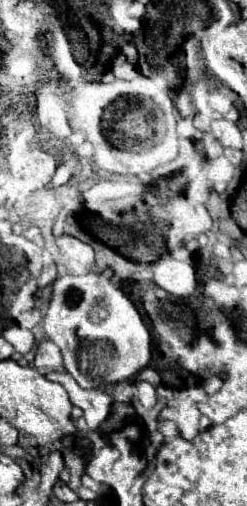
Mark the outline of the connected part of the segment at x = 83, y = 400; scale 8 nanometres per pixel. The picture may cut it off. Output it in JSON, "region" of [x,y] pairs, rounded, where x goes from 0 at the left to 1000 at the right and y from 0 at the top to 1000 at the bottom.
{"region":[[[267,731],[186,735],[178,747],[219,751],[219,755],[243,755],[243,759],[275,771],[291,802],[308,802],[308,806],[332,810],[356,846],[389,846],[389,842],[429,826],[429,818],[437,818],[437,798],[462,791],[462,783],[445,783],[445,779],[413,775],[413,771],[316,763],[316,755],[308,755]]]}

